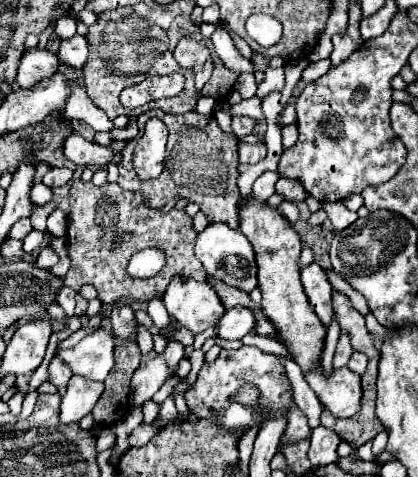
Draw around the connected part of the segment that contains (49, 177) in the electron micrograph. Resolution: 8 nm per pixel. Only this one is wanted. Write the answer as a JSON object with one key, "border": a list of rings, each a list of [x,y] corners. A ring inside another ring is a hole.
{"border":[[[51,168],[45,176],[43,176],[43,184],[55,186],[55,184],[67,184],[71,180],[73,172],[69,168]]]}

